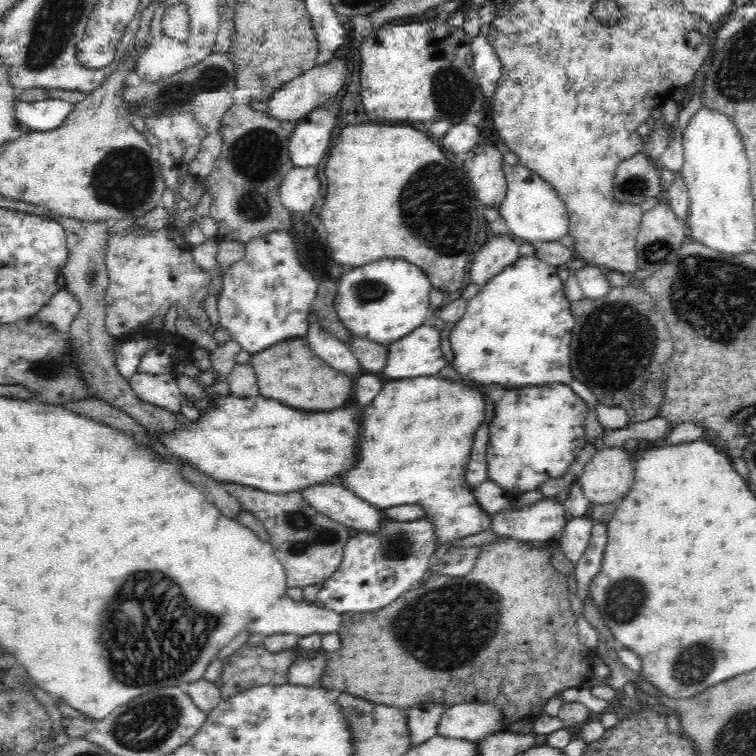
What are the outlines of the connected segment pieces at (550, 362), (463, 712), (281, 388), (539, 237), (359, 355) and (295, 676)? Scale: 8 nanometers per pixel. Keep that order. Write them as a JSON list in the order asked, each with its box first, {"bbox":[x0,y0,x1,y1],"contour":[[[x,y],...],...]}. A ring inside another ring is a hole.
[{"bbox":[447,256,599,410],"contour":[[[520,256],[512,265],[502,268],[486,286],[479,288],[478,294],[468,301],[466,312],[461,320],[454,324],[448,340],[455,354],[453,364],[447,372],[458,377],[468,376],[483,385],[500,384],[505,388],[522,387],[532,384],[544,385],[559,382],[568,385],[576,396],[587,402],[589,410],[599,406],[595,395],[571,375],[570,342],[571,331],[575,328],[571,302],[566,297],[565,282],[558,276],[560,268],[549,266],[536,256]]]},{"bbox":[438,703,505,743],"contour":[[[460,703],[447,707],[438,722],[438,735],[445,738],[468,740],[469,742],[482,743],[488,736],[505,730],[501,720],[500,708],[492,708],[492,704]]]},{"bbox":[250,335,355,410],"contour":[[[302,335],[278,340],[276,344],[255,352],[251,355],[250,364],[258,378],[260,394],[266,398],[280,400],[282,404],[288,404],[292,408],[334,410],[342,406],[346,400],[352,400],[354,396],[355,380],[352,380],[350,376],[344,376],[344,372],[336,372],[334,368],[328,368],[328,364],[324,366],[324,362],[320,364],[320,356],[316,356],[316,352],[308,348],[307,340]]]},{"bbox":[498,164,569,244],"contour":[[[504,164],[502,169],[505,172],[507,190],[498,210],[507,228],[507,234],[516,238],[516,242],[538,244],[566,236],[569,228],[568,211],[556,189],[536,174],[536,171],[520,164],[514,166]]]},{"bbox":[349,336,389,374],"contour":[[[353,336],[349,348],[357,360],[361,362],[364,372],[381,374],[385,365],[388,364],[389,345]]]},{"bbox":[288,650,329,687],"contour":[[[323,650],[313,659],[299,656],[288,670],[288,683],[301,687],[319,686],[328,660],[329,655]]]}]

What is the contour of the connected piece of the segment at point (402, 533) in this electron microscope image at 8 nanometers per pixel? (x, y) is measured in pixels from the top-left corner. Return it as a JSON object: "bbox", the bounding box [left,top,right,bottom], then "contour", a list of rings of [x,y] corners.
{"bbox":[316,518,437,615],"contour":[[[426,518],[414,521],[392,521],[380,526],[374,534],[360,532],[344,546],[344,558],[336,572],[324,582],[316,603],[339,615],[376,612],[394,602],[404,591],[426,579],[432,572],[428,560],[435,550],[437,532]]]}

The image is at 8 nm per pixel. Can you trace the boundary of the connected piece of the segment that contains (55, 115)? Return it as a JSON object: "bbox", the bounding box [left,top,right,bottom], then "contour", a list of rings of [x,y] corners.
{"bbox":[13,98,74,132],"contour":[[[43,98],[34,102],[15,101],[13,107],[21,125],[26,125],[33,131],[44,132],[59,127],[74,104],[65,100]]]}

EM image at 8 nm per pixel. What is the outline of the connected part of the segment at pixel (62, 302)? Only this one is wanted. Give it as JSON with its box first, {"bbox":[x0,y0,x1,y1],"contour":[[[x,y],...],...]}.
{"bbox":[29,289,80,334],"contour":[[[64,289],[56,292],[48,304],[29,320],[50,325],[54,331],[67,334],[79,309],[80,303],[69,290]]]}

